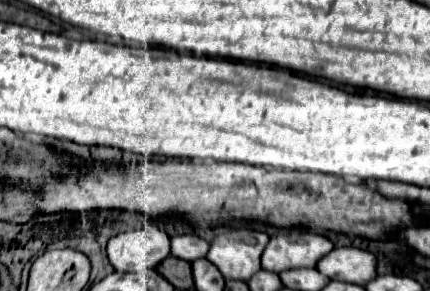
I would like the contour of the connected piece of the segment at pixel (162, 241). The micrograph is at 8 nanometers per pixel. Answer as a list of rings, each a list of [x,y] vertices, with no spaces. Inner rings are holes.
[[[144,226],[140,230],[122,232],[108,242],[108,258],[118,272],[132,272],[138,268],[156,268],[170,256],[170,236],[158,226]]]

